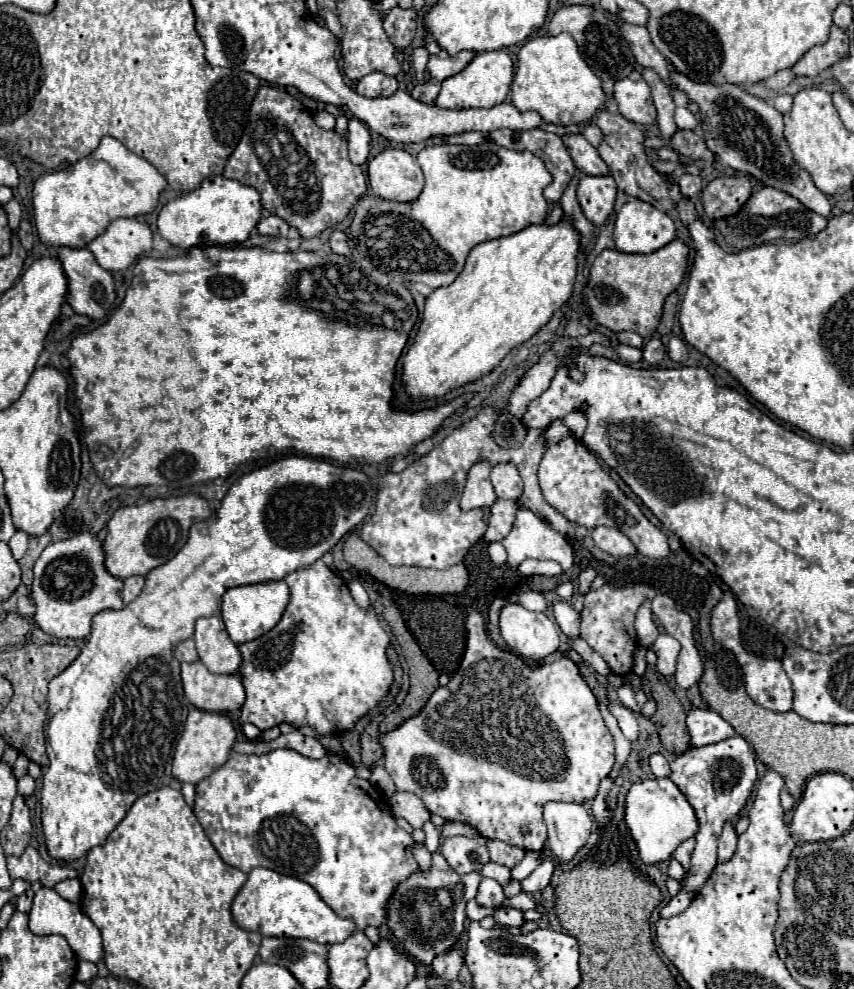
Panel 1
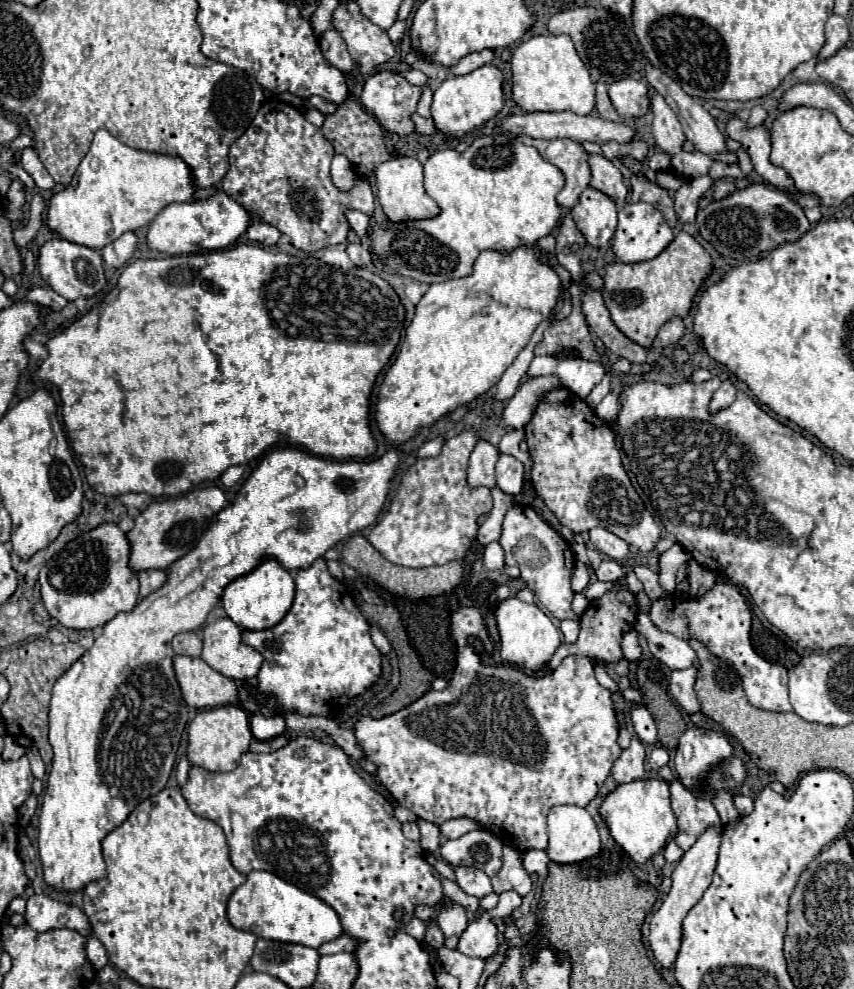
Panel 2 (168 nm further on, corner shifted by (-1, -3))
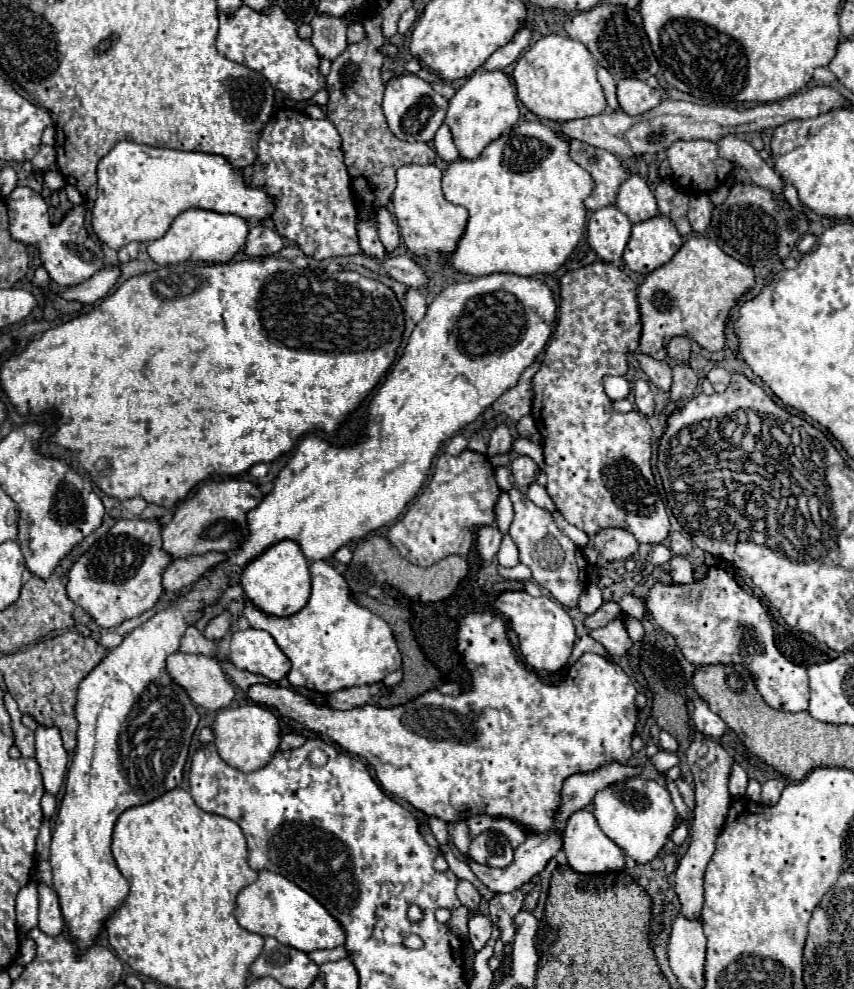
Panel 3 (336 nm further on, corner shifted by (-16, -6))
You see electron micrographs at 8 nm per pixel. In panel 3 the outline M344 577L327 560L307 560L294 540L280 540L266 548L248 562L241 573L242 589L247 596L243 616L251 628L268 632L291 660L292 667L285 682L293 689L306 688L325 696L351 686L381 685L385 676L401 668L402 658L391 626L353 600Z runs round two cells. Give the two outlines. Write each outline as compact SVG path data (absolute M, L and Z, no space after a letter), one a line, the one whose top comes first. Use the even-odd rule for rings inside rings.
M280 540L250 560L241 573L245 596L257 608L274 616L292 616L307 604L311 593L309 563L294 540Z
M327 560L311 561L309 563L311 576L311 593L307 604L292 616L274 616L257 608L247 599L244 602L243 616L251 628L264 630L274 638L279 648L291 660L291 670L288 672L286 684L293 689L310 690L313 693L327 695L331 692L379 683L388 674L399 670L402 664L400 651L391 626L381 616L371 610L359 606L350 595L345 576L338 573Z

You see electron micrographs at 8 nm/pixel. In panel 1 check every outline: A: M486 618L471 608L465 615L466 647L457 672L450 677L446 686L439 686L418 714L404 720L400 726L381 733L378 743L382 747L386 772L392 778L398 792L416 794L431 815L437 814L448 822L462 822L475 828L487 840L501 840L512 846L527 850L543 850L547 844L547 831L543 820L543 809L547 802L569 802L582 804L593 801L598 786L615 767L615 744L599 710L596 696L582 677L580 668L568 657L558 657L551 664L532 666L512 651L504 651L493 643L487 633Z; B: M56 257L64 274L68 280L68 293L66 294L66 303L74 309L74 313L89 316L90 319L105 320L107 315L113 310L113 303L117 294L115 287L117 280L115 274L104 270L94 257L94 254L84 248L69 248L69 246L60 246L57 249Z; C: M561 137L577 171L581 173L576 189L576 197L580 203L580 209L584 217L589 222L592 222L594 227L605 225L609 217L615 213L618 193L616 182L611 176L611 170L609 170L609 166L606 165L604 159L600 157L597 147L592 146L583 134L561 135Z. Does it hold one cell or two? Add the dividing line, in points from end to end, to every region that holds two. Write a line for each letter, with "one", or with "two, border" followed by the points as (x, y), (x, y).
A: one
B: one
C: two, border (581, 175), (596, 175), (610, 175)

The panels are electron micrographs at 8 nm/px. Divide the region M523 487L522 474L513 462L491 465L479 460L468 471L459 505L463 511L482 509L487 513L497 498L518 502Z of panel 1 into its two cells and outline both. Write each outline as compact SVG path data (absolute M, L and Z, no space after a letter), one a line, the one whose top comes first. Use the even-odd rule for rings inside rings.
M479 460L468 471L466 485L459 503L463 511L482 509L487 513L497 500L490 480L492 467L490 462Z
M503 462L493 465L490 472L491 484L497 498L519 501L523 494L522 474L513 462Z

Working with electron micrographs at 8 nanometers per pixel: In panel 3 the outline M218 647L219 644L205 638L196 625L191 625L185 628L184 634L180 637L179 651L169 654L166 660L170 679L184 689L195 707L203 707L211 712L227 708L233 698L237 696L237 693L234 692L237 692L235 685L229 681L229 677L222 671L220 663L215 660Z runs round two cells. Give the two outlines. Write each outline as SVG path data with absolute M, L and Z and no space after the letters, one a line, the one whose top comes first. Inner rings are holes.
M196 625L185 628L184 634L180 637L179 651L190 654L204 654L204 656L215 657L219 644L208 640L202 635L202 631Z
M177 651L169 654L166 664L170 679L184 689L195 707L203 707L211 712L222 711L237 696L235 685L229 681L215 657Z

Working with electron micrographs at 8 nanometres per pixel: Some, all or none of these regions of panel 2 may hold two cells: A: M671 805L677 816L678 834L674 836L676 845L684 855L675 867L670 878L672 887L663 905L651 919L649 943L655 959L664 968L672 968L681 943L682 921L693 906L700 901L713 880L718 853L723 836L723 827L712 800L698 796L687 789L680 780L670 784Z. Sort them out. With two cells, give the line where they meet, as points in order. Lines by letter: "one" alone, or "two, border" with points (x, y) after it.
A: two, border (720, 825), (711, 824), (684, 852)

